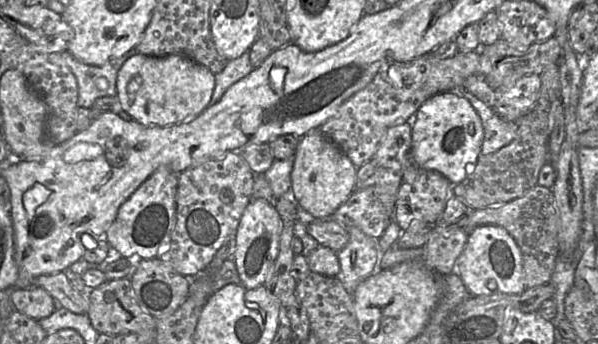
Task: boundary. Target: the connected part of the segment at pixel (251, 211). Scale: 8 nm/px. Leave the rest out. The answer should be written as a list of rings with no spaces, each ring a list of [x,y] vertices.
[[[263,198],[252,199],[246,206],[241,217],[236,236],[234,262],[241,279],[241,285],[254,289],[264,285],[268,280],[274,262],[279,253],[279,240],[282,230],[282,220],[271,203]]]

